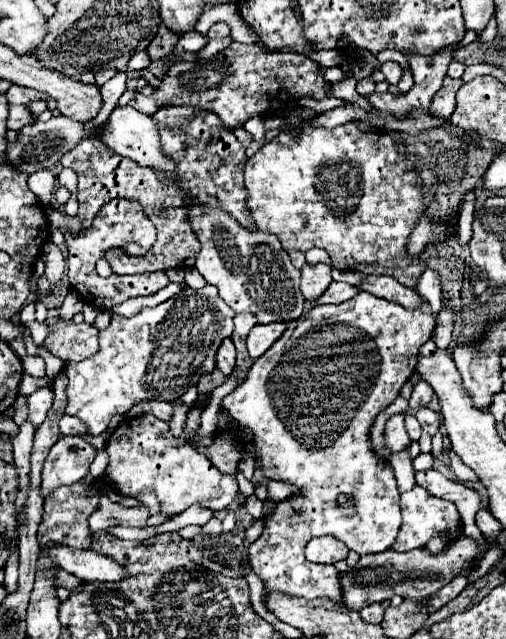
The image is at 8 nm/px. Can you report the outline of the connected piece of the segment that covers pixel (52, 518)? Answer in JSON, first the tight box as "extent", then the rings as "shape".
{"extent":[38,483,100,549],"shape":[[[76,483],[72,487],[56,489],[44,503],[44,517],[38,527],[38,541],[42,545],[48,541],[58,541],[58,543],[74,547],[74,549],[88,549],[90,541],[92,541],[92,533],[86,527],[86,519],[96,509],[98,495],[100,495],[100,491],[96,491],[96,493],[88,491],[88,483]]]}

